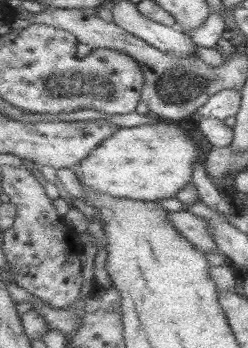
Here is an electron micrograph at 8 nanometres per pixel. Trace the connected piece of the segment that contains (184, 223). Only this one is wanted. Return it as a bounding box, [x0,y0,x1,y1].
[168,208,217,253]

